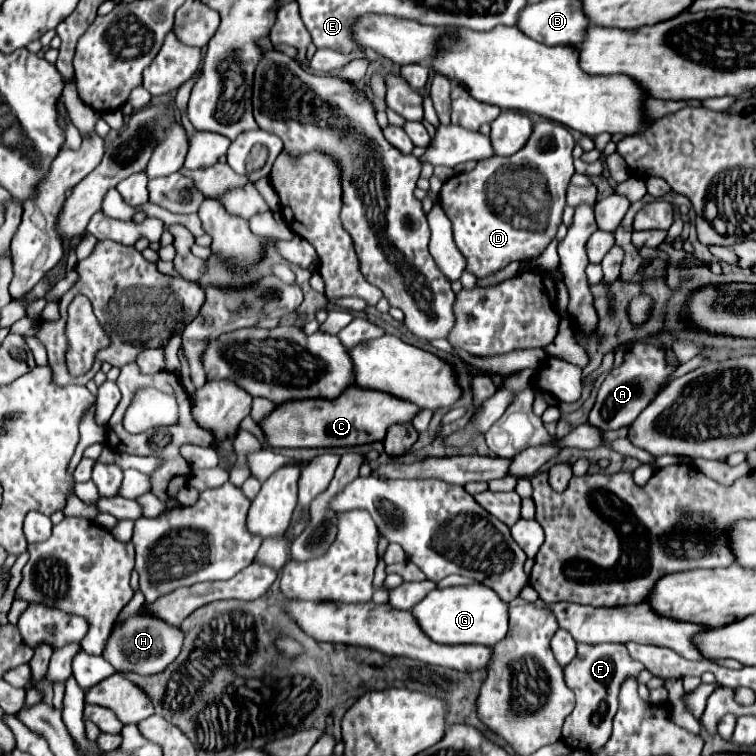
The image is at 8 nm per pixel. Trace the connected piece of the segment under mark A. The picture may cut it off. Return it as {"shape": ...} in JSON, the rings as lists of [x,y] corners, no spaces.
{"shape":[[[635,345],[631,351],[625,353],[623,365],[613,369],[601,383],[595,407],[591,409],[591,415],[589,415],[589,423],[603,431],[631,425],[637,419],[637,415],[655,399],[655,395],[661,391],[663,381],[671,373],[673,369],[667,365],[663,349],[657,349],[653,345]]]}

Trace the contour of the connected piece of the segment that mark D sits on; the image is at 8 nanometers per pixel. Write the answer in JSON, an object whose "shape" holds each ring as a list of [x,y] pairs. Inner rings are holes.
{"shape":[[[541,119],[533,123],[529,141],[515,155],[493,155],[489,159],[479,161],[473,171],[453,175],[449,181],[443,183],[439,201],[453,225],[453,239],[467,259],[467,271],[477,277],[487,277],[489,273],[505,267],[511,261],[535,259],[551,243],[563,215],[565,187],[569,185],[571,175],[575,173],[571,157],[573,147],[575,139],[567,127],[561,127],[561,123],[553,123],[549,119]]]}

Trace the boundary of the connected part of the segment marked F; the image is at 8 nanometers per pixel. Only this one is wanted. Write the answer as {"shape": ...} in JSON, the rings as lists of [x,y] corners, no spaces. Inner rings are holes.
{"shape":[[[579,643],[573,663],[565,667],[565,681],[575,693],[575,709],[563,725],[563,743],[573,751],[595,753],[611,735],[611,721],[617,711],[619,687],[627,677],[637,677],[641,663],[633,661],[621,643]]]}

